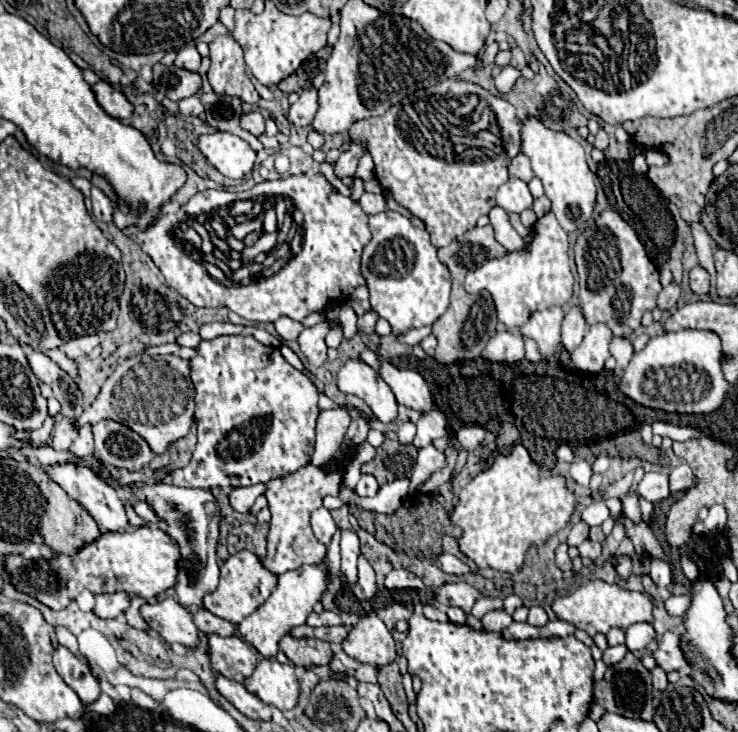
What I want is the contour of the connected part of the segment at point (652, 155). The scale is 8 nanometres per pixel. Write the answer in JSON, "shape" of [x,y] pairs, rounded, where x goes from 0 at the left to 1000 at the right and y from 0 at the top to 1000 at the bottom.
{"shape":[[[875,205],[875,219],[881,227],[900,227],[905,224],[905,213],[894,205]]]}

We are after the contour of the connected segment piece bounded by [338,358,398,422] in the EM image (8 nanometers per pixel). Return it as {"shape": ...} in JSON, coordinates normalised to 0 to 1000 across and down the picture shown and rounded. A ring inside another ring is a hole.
{"shape":[[[488,489],[472,492],[458,508],[458,530],[466,538],[480,538],[491,544],[501,560],[518,577],[531,577],[537,571],[537,546],[526,525],[512,514],[512,508],[491,495]]]}

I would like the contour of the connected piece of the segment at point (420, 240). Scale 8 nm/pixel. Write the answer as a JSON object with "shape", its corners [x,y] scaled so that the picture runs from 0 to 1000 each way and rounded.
{"shape":[[[534,287],[501,295],[499,309],[504,328],[493,336],[488,374],[501,396],[504,423],[528,440],[534,459],[588,443],[610,415],[612,380],[607,363],[593,355],[593,342],[585,336],[580,317]]]}

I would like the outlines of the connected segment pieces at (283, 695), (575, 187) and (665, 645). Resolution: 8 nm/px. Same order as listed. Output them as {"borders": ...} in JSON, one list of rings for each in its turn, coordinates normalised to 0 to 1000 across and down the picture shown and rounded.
{"borders":[[[[352,902],[347,915],[331,929],[331,937],[355,959],[374,964],[377,970],[393,970],[404,959],[407,937],[398,921],[398,907]]],[[[715,158],[715,164],[707,167],[705,189],[707,189],[707,208],[718,216],[724,238],[734,246],[737,265],[748,276],[748,290],[753,292],[759,309],[767,317],[791,314],[808,276],[808,251],[805,251],[805,238],[794,224],[794,210],[789,197],[764,180],[740,175],[724,158]]],[[[902,863],[883,896],[902,918],[919,915],[921,923],[932,923],[938,918],[938,910],[932,910],[932,899],[927,899],[927,888],[921,888],[921,866],[916,863]]]]}

